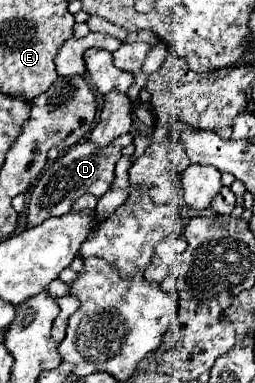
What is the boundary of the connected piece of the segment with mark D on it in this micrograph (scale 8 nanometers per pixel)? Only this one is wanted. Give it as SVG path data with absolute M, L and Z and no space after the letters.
M123 134L119 138L115 138L115 142L111 142L111 146L91 146L91 142L83 140L75 146L71 146L65 154L61 154L55 162L51 162L41 178L37 180L35 188L31 190L29 196L29 206L27 206L27 224L29 226L37 226L43 220L51 218L51 216L63 216L67 212L71 212L71 200L79 198L81 194L93 194L93 196L101 196L109 190L109 186L115 180L115 164L121 158L121 150L125 146L129 146L133 142L131 134Z

